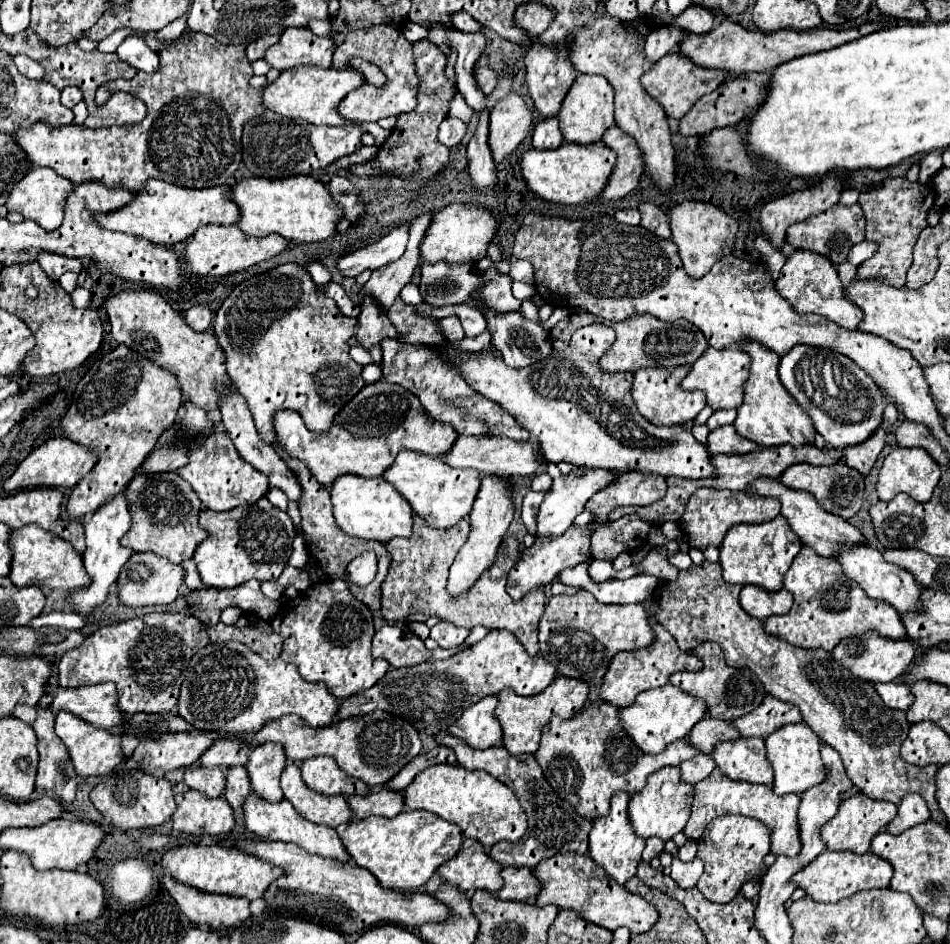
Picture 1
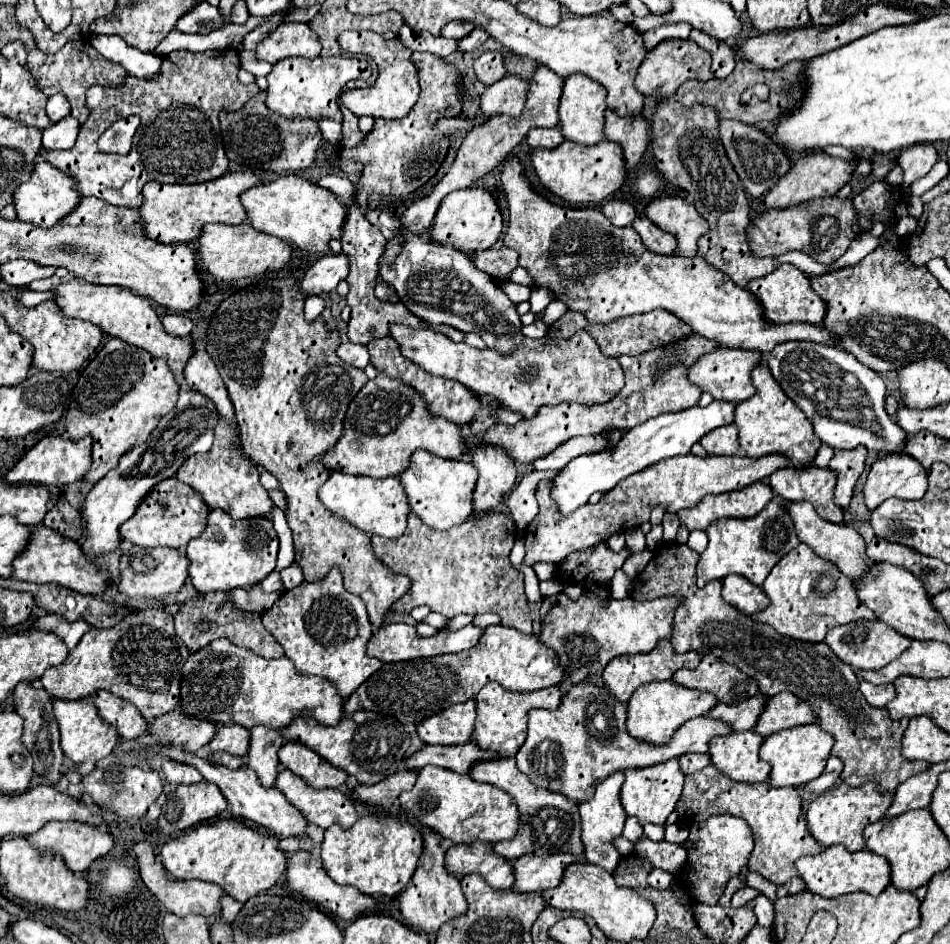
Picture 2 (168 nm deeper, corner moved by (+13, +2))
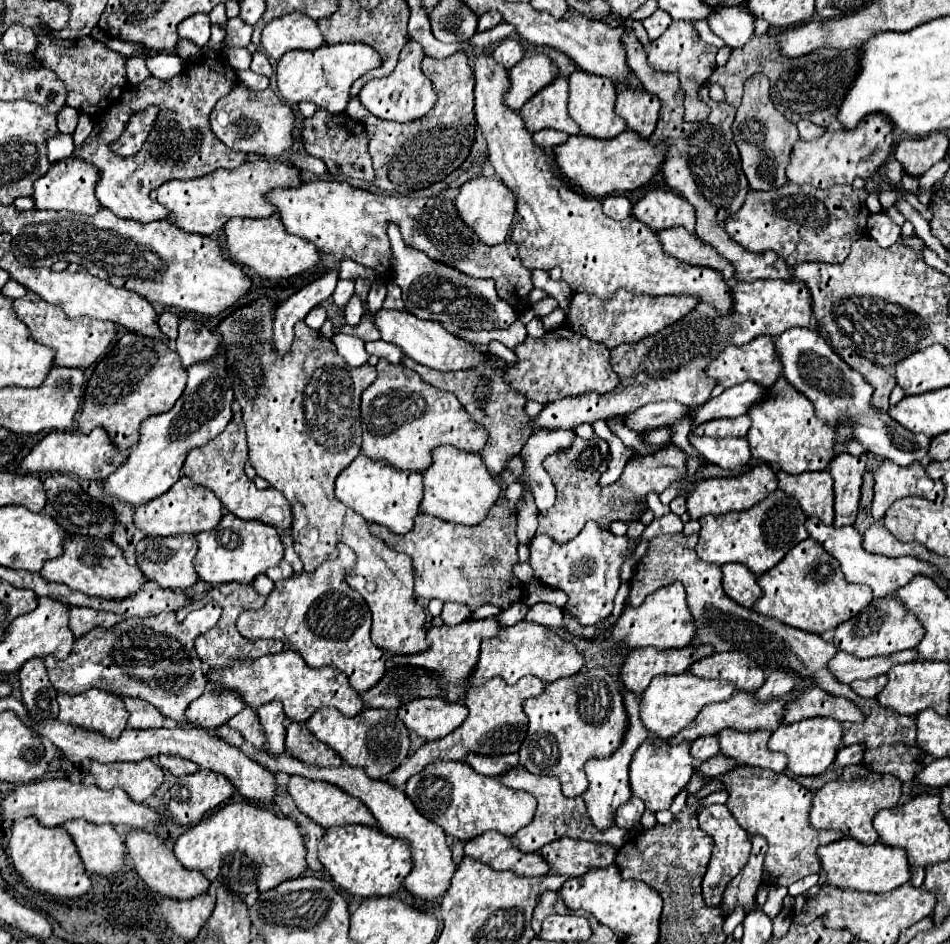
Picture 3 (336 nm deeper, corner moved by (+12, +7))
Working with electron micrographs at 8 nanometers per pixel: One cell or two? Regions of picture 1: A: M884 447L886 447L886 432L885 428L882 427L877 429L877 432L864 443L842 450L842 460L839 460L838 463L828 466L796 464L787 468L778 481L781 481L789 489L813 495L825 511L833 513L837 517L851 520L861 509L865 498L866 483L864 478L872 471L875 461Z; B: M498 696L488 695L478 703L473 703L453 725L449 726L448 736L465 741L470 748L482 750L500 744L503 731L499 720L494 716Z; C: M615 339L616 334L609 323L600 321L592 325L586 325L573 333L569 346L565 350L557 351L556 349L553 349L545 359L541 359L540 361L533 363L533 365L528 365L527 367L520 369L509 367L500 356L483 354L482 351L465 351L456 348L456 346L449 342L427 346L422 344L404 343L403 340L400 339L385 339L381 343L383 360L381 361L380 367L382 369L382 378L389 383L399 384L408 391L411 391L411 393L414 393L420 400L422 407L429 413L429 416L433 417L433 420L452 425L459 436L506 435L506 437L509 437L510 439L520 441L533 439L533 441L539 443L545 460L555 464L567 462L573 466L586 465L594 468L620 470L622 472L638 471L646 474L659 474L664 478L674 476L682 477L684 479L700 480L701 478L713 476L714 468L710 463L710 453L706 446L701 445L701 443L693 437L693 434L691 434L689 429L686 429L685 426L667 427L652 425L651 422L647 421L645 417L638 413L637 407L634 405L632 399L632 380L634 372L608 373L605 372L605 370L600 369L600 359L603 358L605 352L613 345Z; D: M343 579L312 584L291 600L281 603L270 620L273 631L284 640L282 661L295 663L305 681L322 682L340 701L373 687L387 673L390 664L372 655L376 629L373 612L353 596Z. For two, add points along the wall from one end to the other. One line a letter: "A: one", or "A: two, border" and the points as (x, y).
A: two, border (842, 460), (853, 468), (864, 476)
B: one
C: two, border (431, 348), (434, 348), (472, 388), (504, 408), (529, 433), (531, 438)
D: one

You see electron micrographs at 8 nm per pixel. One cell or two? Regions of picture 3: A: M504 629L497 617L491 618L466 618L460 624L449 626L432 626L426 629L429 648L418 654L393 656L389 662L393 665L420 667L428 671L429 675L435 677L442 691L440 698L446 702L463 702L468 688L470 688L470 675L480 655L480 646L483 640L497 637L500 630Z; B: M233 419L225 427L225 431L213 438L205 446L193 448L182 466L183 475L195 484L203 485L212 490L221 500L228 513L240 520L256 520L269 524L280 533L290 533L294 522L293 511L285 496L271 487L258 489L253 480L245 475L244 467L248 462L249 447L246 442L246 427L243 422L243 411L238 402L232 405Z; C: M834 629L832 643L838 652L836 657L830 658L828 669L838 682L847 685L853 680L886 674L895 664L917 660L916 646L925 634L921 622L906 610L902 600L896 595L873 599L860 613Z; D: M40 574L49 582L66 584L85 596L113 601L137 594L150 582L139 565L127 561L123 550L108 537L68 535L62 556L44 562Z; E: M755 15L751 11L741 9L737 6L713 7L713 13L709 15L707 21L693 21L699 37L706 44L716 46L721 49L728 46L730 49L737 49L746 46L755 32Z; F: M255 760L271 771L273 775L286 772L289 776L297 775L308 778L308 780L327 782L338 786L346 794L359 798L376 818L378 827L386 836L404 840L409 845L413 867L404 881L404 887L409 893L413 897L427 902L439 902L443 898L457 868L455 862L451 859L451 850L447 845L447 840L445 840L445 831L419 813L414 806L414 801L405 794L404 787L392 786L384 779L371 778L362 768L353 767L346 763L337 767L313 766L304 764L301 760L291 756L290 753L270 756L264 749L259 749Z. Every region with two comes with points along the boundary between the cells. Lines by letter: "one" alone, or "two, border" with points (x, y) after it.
A: one
B: one
C: two, border (915, 649), (904, 649), (870, 657), (856, 657), (851, 653), (842, 650), (838, 651)
D: one
E: two, border (707, 21), (709, 28), (726, 45)
F: one

